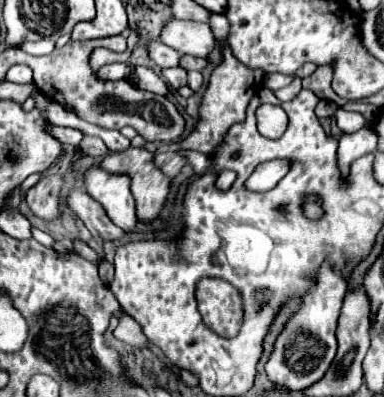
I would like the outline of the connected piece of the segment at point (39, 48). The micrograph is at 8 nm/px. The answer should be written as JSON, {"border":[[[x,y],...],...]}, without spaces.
{"border":[[[38,41],[38,43],[20,43],[18,45],[22,51],[33,55],[42,55],[51,53],[54,50],[54,43],[52,41]]]}

